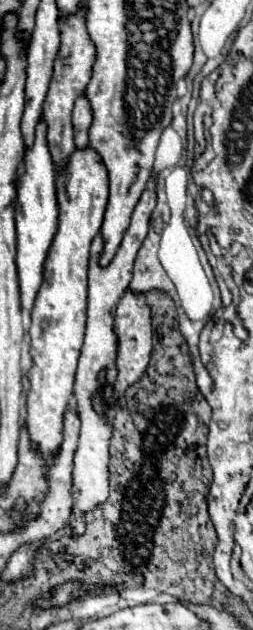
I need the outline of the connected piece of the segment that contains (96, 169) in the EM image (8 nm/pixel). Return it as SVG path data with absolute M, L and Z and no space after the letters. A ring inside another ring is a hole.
M88 147L82 151L74 151L68 167L64 173L56 179L58 189L58 207L60 207L60 221L58 221L58 233L52 241L52 247L46 257L44 265L44 281L36 295L36 303L32 309L32 325L30 325L30 357L32 365L28 371L30 391L28 391L28 437L34 451L38 451L44 459L56 457L60 451L60 445L64 441L64 417L68 403L72 399L72 385L74 385L74 373L76 363L80 355L80 347L84 341L84 325L86 325L86 289L88 289L88 263L90 263L90 245L92 239L100 233L102 221L104 221L104 209L108 201L108 175L104 169L104 163L100 157Z

